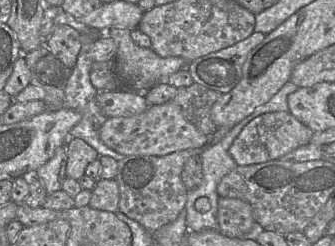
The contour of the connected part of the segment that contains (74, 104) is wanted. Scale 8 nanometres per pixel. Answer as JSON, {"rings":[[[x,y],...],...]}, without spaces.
{"rings":[[[91,32],[91,34],[82,35],[82,47],[65,87],[65,107],[81,114],[81,120],[70,130],[69,135],[70,138],[80,138],[84,140],[93,147],[100,156],[109,156],[119,162],[125,156],[107,147],[100,139],[100,128],[106,122],[108,117],[106,117],[100,110],[96,100],[99,91],[92,85],[90,79],[90,72],[94,62],[89,56],[89,51],[93,41],[99,35],[99,32]]]}

